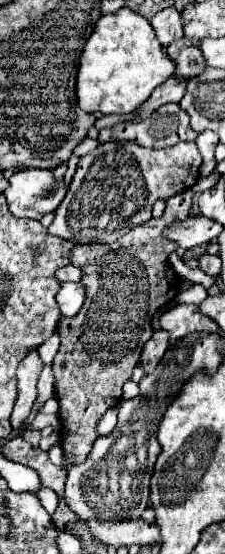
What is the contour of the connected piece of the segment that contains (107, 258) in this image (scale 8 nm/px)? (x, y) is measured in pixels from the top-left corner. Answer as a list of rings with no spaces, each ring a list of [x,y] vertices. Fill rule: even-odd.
[[[184,190],[184,194],[168,198],[162,218],[152,218],[148,226],[136,226],[114,244],[72,246],[70,262],[84,274],[80,282],[86,288],[86,300],[80,314],[60,318],[60,348],[52,364],[56,398],[60,402],[60,444],[66,464],[82,464],[86,460],[98,438],[98,420],[122,400],[122,384],[130,380],[140,352],[152,336],[150,320],[154,312],[172,302],[180,292],[182,280],[168,264],[168,254],[178,246],[162,238],[162,228],[168,228],[174,220],[188,218],[190,202],[192,190]]]

